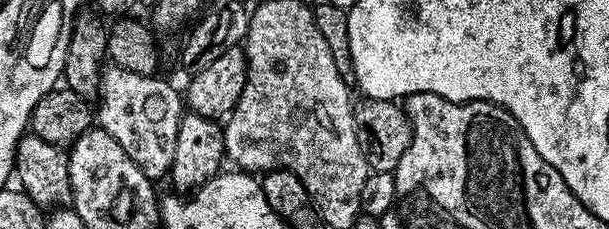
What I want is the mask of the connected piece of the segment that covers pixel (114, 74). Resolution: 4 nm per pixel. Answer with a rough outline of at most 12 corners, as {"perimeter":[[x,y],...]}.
{"perimeter":[[110,64],[97,125],[165,179],[184,113],[179,87]]}

